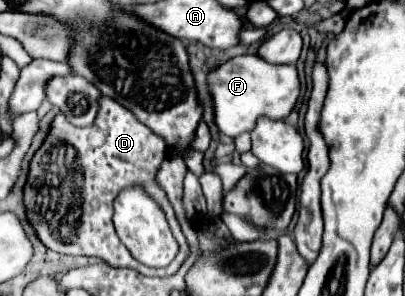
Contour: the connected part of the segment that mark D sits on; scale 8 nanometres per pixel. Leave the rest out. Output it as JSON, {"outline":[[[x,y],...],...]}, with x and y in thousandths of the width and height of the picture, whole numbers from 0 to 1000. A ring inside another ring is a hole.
{"outline":[[[264,324],[249,331],[244,385],[240,385],[235,419],[222,432],[188,432],[160,399],[156,382],[143,382],[128,409],[119,459],[74,547],[69,605],[57,632],[57,682],[67,696],[72,750],[91,777],[101,818],[116,838],[126,838],[146,858],[235,865],[235,872],[249,872],[254,885],[264,885],[274,899],[314,899],[314,905],[328,905],[328,912],[338,912],[358,932],[422,932],[442,912],[452,878],[467,865],[467,831],[462,831],[457,797],[442,770],[432,716],[427,716],[417,676],[407,669],[407,649],[383,622],[383,588],[393,574],[393,554],[402,547],[402,527],[412,527],[407,473],[383,459],[358,419],[348,419],[338,399],[328,399],[328,385],[314,365],[294,358],[279,331],[264,331]],[[153,486],[180,493],[185,514],[190,514],[195,561],[200,561],[200,581],[205,581],[205,628],[200,628],[205,689],[200,689],[200,736],[190,743],[175,797],[160,791],[160,804],[136,804],[136,791],[151,791],[151,784],[136,784],[136,757],[126,757],[121,736],[96,736],[96,709],[101,709],[99,645],[111,625],[111,608],[106,608],[111,595],[101,595],[101,588],[116,584],[116,574],[111,574],[116,551],[109,547],[109,534],[136,493]],[[314,628],[348,628],[373,669],[383,669],[383,682],[393,682],[393,703],[407,716],[407,736],[422,764],[422,784],[427,784],[427,797],[442,824],[442,858],[427,878],[427,905],[353,899],[348,885],[338,885],[323,865],[319,845],[294,811],[294,797],[284,791],[284,764],[279,764],[279,743],[274,743],[279,736],[279,676]]]}

